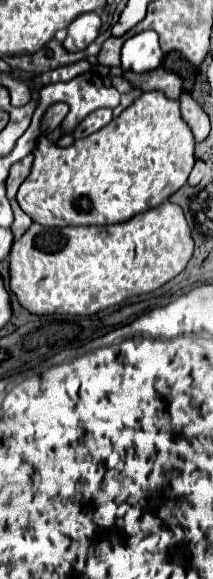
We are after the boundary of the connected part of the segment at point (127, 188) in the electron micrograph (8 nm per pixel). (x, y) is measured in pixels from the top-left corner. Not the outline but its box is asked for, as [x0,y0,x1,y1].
[18,91,194,228]

